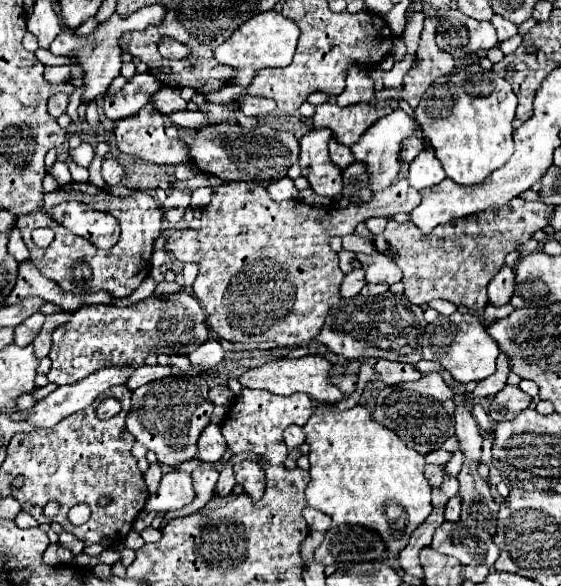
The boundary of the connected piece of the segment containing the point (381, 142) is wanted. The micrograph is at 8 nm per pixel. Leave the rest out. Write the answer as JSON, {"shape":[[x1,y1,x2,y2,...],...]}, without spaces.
{"shape":[[391,111,389,115,381,117,375,125,371,125,363,137,351,147,353,155,357,161,363,161,367,163,367,167,371,169,371,189,377,193,385,187,389,187,393,183,393,179,397,177,399,173,399,153,401,153,401,145,403,145,403,139,415,135,415,131,421,131,421,125,411,117,407,115,405,111]]}

